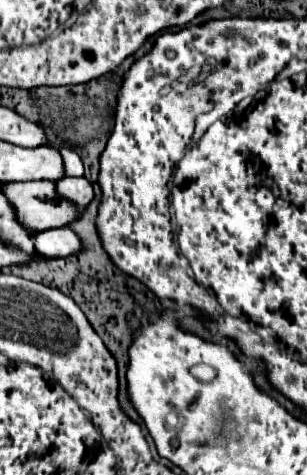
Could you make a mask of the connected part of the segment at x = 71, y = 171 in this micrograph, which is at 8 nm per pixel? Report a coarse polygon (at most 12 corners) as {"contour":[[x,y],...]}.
{"contour":[[60,148],[65,176],[84,175],[82,160],[74,150]]}

